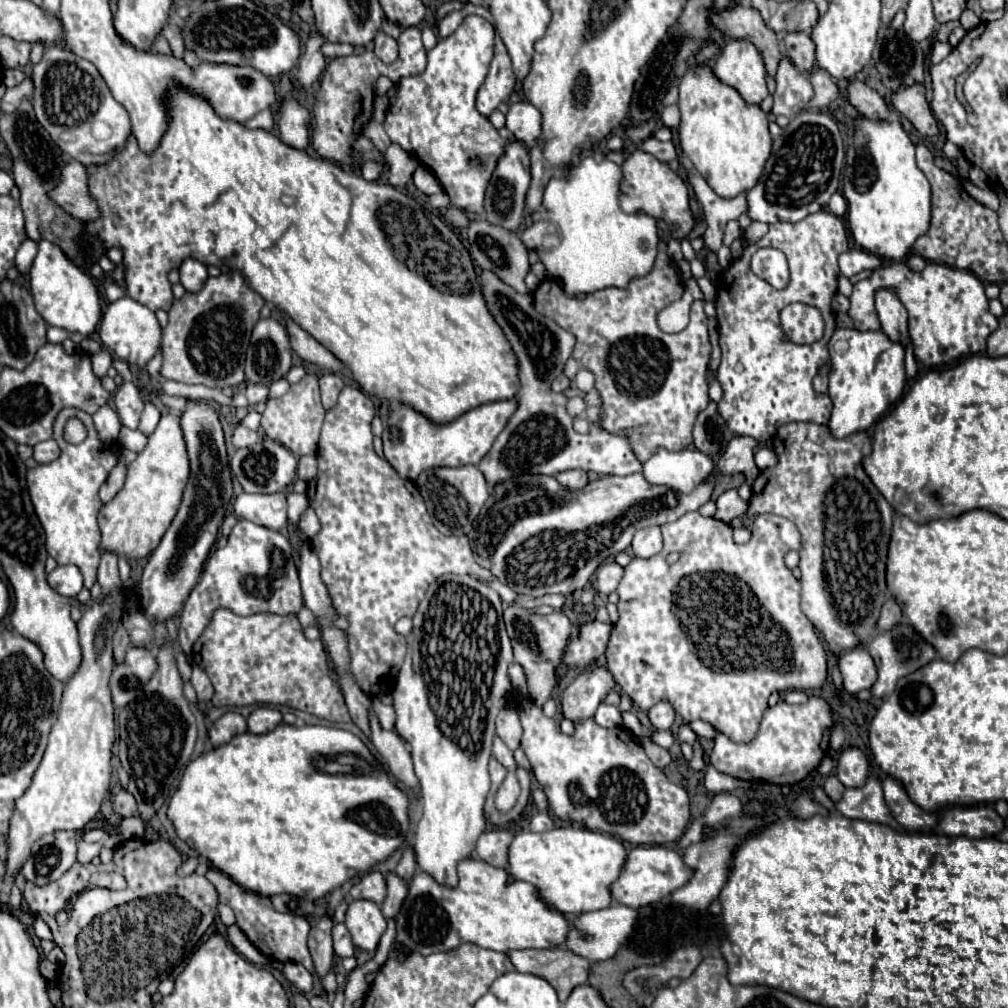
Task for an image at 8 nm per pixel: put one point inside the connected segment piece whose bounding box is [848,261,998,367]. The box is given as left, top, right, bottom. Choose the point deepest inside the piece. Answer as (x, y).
(949, 317)

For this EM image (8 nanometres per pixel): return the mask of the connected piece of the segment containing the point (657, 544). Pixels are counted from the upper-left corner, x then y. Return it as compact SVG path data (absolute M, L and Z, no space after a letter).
M660 527L638 529L632 539L632 551L636 557L652 557L662 549Z

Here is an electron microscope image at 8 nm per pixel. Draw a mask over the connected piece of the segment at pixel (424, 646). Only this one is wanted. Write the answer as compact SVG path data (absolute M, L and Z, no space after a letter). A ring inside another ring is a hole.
M442 575L438 577L426 591L426 597L422 599L416 615L412 617L414 619L414 629L410 631L410 635L406 637L408 639L408 647L410 647L410 655L406 655L404 659L404 665L398 673L398 681L396 681L396 687L392 691L392 697L394 697L394 711L396 711L396 733L410 743L412 747L412 759L414 759L414 769L416 769L416 777L420 779L420 785L422 785L422 819L418 821L418 829L416 829L416 835L414 835L414 853L416 853L416 861L418 861L418 867L426 873L430 873L438 883L444 883L444 885L456 885L458 877L456 877L456 865L460 859L466 859L472 855L474 851L474 843L476 839L480 837L480 833L486 829L486 817L484 817L484 801L486 801L486 795L488 795L488 789L490 789L490 777L488 777L488 759L490 759L490 753L492 753L492 737L494 737L494 719L498 715L498 711L502 709L502 705L508 701L508 697L512 695L512 685L510 685L510 677L508 677L508 667L512 665L514 661L514 655L512 655L512 645L510 645L510 639L508 639L508 633L506 633L506 627L504 627L504 619L502 619L502 605L500 605L500 597L498 593L468 577L468 575ZM484 607L494 607L496 611L496 621L488 621L488 609Z

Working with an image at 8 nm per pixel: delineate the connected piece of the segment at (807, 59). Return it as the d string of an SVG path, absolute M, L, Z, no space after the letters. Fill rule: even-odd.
M796 31L796 33L784 33L784 49L786 55L794 61L794 65L800 71L810 71L814 67L816 55L814 55L814 43L810 39L810 35Z

